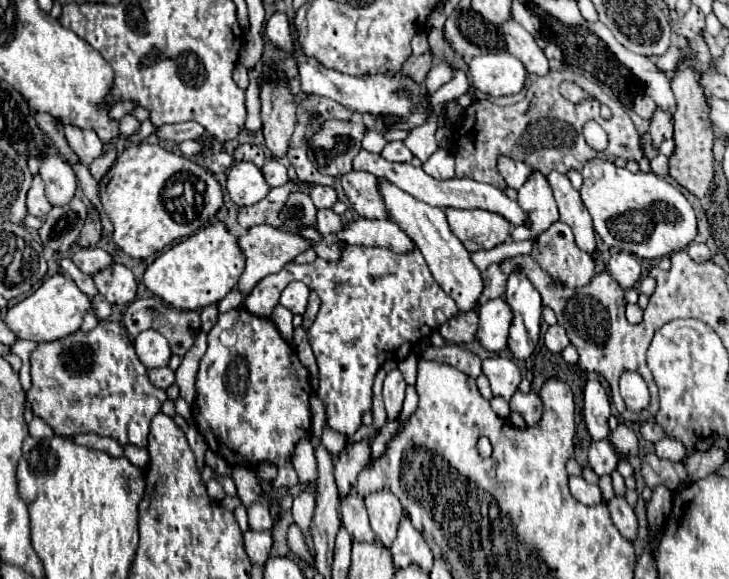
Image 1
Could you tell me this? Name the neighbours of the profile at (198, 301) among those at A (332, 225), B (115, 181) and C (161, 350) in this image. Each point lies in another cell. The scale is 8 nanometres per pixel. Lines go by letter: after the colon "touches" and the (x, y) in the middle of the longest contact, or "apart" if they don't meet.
A: apart
B: touches (195, 231)
C: apart

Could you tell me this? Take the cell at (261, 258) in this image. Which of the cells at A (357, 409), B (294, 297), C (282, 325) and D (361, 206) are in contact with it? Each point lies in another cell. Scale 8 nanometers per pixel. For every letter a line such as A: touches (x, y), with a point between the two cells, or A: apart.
A: touches (266, 276)
B: apart
C: apart
D: apart

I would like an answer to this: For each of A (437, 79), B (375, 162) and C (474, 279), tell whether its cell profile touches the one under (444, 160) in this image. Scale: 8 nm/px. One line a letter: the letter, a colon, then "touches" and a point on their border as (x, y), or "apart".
A: apart
B: touches (435, 177)
C: apart

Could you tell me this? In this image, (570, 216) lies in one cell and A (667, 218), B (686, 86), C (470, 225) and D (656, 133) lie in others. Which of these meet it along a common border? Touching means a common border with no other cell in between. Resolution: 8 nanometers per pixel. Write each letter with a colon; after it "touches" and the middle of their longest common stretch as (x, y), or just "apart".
A: touches (588, 212)
B: apart
C: apart
D: apart

